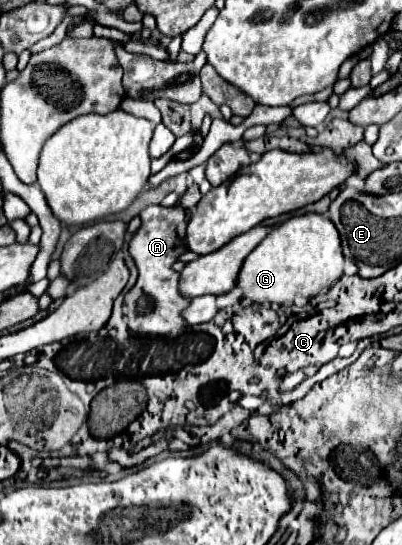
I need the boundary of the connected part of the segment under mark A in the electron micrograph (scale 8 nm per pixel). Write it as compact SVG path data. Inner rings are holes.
M147 206L139 214L141 228L135 232L135 236L129 242L129 254L133 256L139 278L135 286L125 294L125 306L127 306L127 326L133 332L141 334L157 334L157 336L167 336L167 334L179 334L183 330L183 318L181 310L189 306L189 298L183 298L179 294L179 272L175 272L171 266L177 262L179 254L187 252L187 240L185 240L185 230L187 230L187 216L183 214L181 208L171 206ZM139 298L149 298L151 300L151 310L145 314L137 312L137 302Z

